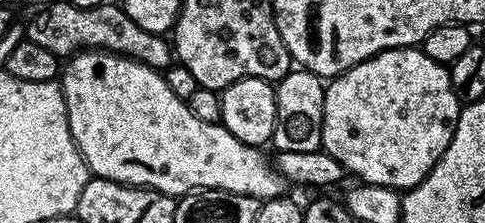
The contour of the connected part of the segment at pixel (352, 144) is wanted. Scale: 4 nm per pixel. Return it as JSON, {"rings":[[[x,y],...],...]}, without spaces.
{"rings":[[[422,48],[385,49],[368,61],[346,69],[326,86],[323,104],[322,150],[343,165],[364,185],[380,185],[406,191],[417,187],[433,171],[437,159],[455,134],[461,103],[451,86],[451,70],[425,55]]]}

